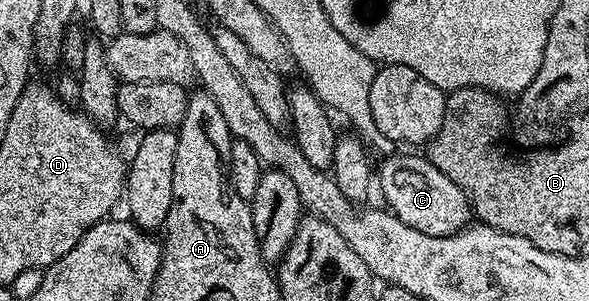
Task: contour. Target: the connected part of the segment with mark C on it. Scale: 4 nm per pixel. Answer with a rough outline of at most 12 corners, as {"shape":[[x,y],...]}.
{"shape":[[429,156],[381,158],[385,208],[443,237],[472,221],[472,199]]}

